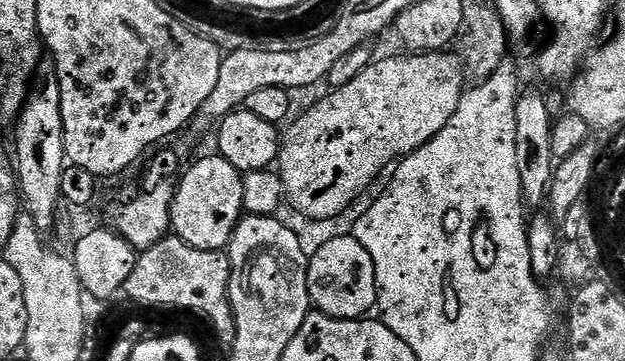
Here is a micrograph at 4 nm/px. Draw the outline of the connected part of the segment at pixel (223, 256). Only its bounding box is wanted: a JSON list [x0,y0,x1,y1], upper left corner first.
[123,235,237,343]

